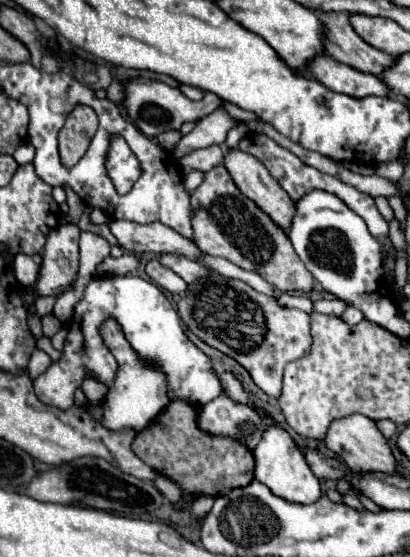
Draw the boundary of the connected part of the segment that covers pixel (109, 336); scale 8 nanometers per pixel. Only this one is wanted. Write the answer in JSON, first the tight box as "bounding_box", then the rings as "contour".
{"bounding_box":[100,317,170,433],"contour":[[[110,317],[108,321],[104,321],[104,325],[100,325],[100,335],[104,339],[104,345],[112,351],[112,355],[116,357],[116,361],[120,365],[114,387],[104,397],[104,423],[102,425],[112,431],[132,429],[132,431],[140,433],[152,421],[156,421],[156,417],[170,403],[170,399],[166,395],[166,379],[164,379],[162,371],[146,365],[144,361],[140,361],[136,357],[136,353],[132,351],[132,347],[124,339],[124,333],[120,331],[120,325],[116,323],[116,319]]]}

